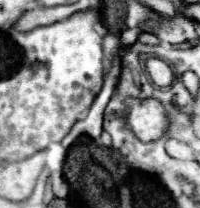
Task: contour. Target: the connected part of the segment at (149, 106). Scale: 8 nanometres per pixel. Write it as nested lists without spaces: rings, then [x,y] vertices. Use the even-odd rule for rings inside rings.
[[[126,98],[124,126],[140,140],[154,142],[160,140],[170,126],[166,108],[156,98]]]

